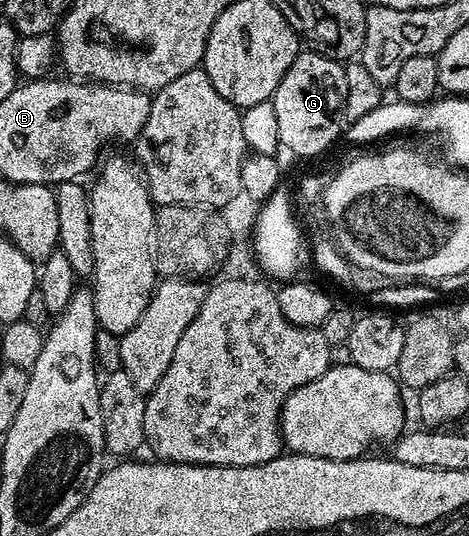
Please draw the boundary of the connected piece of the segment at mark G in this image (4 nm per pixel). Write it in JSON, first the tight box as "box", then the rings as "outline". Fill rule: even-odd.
{"box":[270,52,345,158],"outline":[[[300,52],[289,64],[289,72],[277,84],[270,102],[277,111],[281,131],[281,147],[292,150],[299,158],[315,158],[323,154],[344,133],[345,72],[344,63],[318,52]]]}

